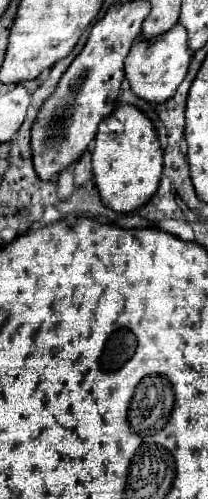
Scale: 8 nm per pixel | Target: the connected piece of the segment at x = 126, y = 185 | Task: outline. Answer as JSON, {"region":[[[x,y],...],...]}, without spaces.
{"region":[[[132,105],[118,107],[98,126],[92,169],[102,203],[108,209],[116,213],[132,213],[146,205],[156,193],[162,175],[162,149],[152,121]]]}

